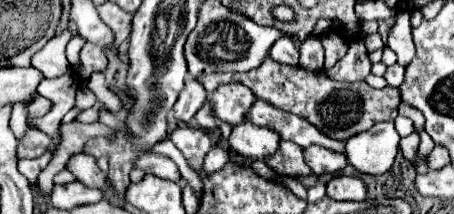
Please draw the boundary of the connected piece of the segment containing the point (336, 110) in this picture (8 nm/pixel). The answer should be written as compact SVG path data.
M267 58L259 68L253 68L249 72L215 72L201 76L201 84L207 92L213 92L219 84L227 84L221 74L227 74L227 82L241 82L247 88L253 90L257 98L269 100L275 108L281 108L285 112L293 112L305 120L309 120L319 132L327 134L329 138L345 142L349 136L355 136L357 132L363 132L365 128L371 128L375 122L381 120L395 120L397 118L397 106L401 102L401 92L397 88L385 86L383 90L371 88L367 82L337 82L325 76L323 72L309 72L301 66L289 66L275 62L273 58Z

